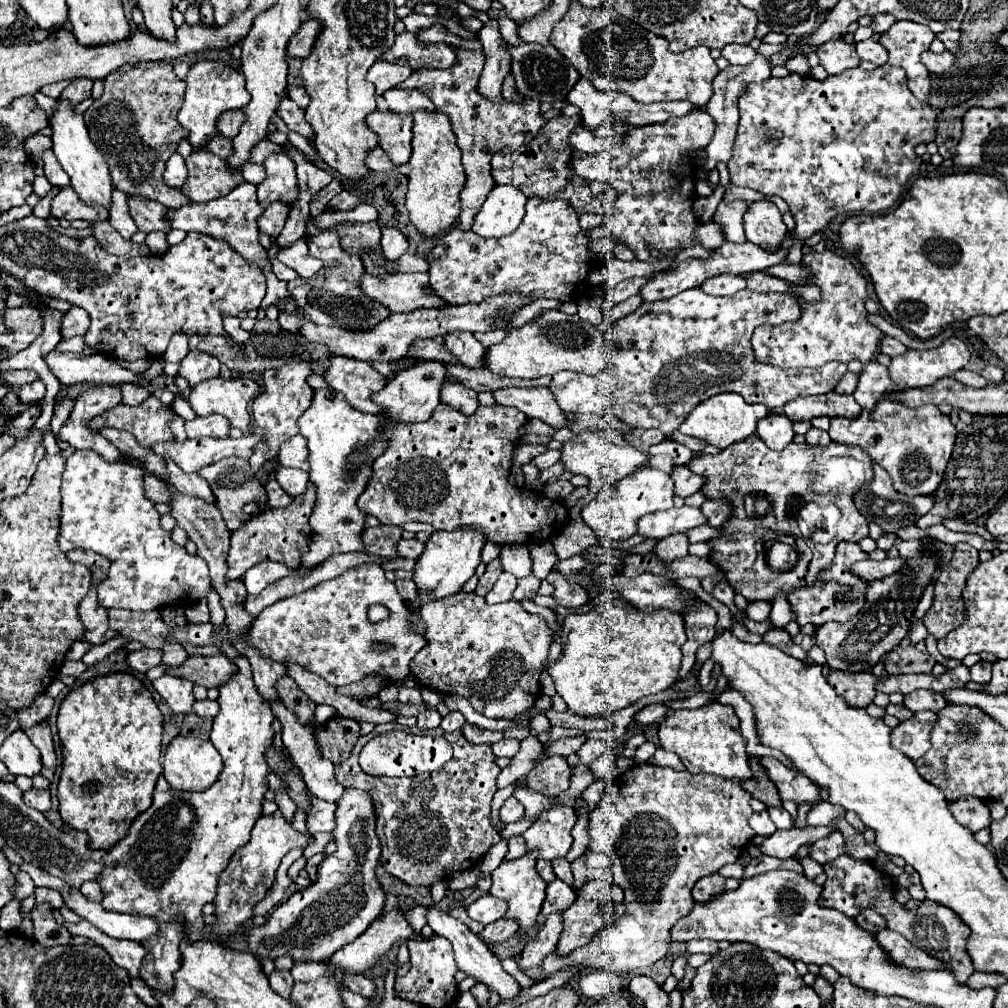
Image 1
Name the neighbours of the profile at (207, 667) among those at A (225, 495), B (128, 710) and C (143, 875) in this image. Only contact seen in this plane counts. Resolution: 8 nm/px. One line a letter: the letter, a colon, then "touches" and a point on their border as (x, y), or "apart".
A: apart
B: apart
C: touches (230, 676)

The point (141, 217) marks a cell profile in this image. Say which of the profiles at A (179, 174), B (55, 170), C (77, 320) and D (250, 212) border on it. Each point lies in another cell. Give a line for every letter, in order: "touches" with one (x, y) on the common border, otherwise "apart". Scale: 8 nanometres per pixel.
A: apart
B: apart
C: apart
D: touches (167, 219)

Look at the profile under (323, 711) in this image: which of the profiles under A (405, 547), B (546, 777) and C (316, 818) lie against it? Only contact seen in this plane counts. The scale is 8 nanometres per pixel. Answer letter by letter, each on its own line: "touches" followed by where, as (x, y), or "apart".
A: apart
B: apart
C: touches (322, 799)

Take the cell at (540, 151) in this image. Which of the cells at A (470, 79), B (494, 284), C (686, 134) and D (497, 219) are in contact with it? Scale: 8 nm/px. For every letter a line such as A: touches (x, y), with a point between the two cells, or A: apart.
A: touches (507, 146)
B: touches (557, 198)
C: touches (597, 180)
D: touches (514, 187)

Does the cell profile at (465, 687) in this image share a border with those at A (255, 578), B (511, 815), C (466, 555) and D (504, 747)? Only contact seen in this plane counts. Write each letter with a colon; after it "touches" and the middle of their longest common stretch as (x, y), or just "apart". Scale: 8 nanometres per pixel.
A: apart
B: apart
C: touches (433, 601)
D: apart

